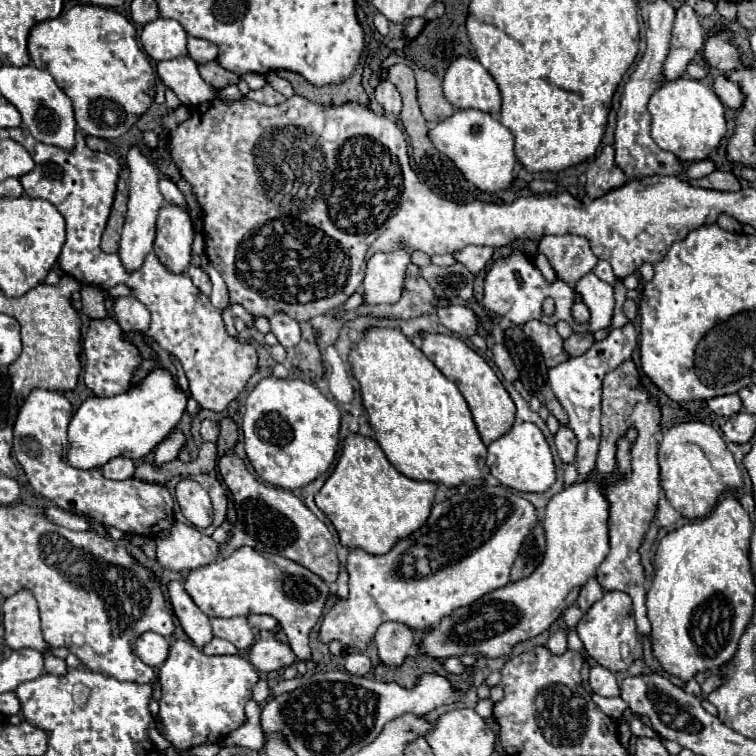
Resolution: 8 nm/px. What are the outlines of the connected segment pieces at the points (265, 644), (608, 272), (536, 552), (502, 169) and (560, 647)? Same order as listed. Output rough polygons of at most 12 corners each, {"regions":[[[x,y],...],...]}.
{"regions":[[[274,634],[256,640],[250,662],[262,672],[282,670],[298,658]],[[600,260],[592,272],[600,280],[614,284],[618,278],[606,260]],[[538,522],[522,544],[510,578],[530,576],[544,556],[544,530]],[[480,110],[430,130],[468,182],[500,192],[514,180],[514,136]],[[566,630],[550,634],[548,648],[554,654],[566,652]]]}

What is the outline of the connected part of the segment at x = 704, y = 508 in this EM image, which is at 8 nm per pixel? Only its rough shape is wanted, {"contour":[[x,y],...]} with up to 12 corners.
{"contour":[[704,422],[660,442],[662,490],[686,518],[742,486],[722,436]]}

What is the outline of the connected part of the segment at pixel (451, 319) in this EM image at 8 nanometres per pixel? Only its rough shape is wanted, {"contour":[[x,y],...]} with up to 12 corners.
{"contour":[[468,306],[436,308],[442,326],[472,338],[478,316]]}

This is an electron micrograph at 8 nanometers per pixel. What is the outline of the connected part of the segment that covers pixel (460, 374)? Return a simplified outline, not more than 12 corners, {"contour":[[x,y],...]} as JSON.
{"contour":[[426,334],[422,352],[470,406],[486,446],[516,406],[466,342]]}

